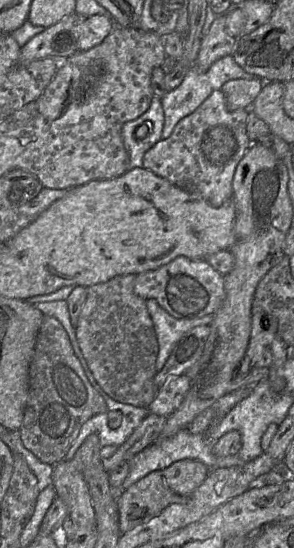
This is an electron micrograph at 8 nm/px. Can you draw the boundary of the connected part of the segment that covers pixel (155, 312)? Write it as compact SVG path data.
M152 298L146 300L146 307L153 322L158 342L155 362L157 372L163 368L174 345L186 332L197 326L209 326L212 321L212 316L177 319L160 307L157 301Z

